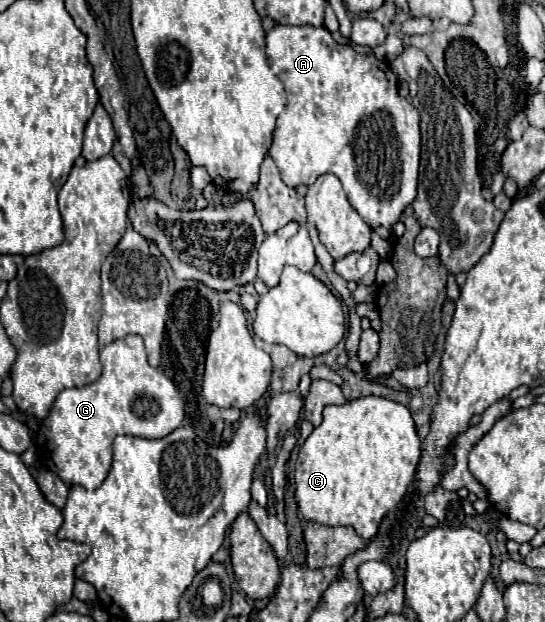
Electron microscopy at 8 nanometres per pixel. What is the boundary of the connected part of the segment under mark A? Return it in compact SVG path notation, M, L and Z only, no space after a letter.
M276 25L266 33L266 55L270 69L284 83L288 105L276 121L270 157L280 169L282 181L288 187L312 185L318 175L334 173L350 205L372 227L390 229L400 213L414 201L420 165L420 113L398 95L398 77L388 61L374 55L360 55L350 45L340 45L332 39L326 27L312 25Z

